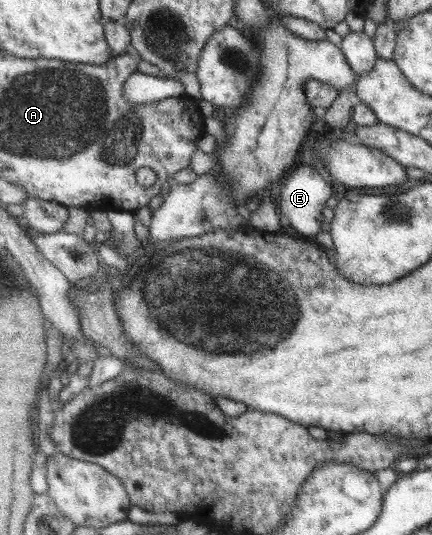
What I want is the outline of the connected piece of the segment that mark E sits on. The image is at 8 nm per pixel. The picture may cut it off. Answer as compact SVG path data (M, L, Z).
M300 166L278 188L278 200L275 205L278 212L287 216L290 226L296 232L306 239L313 239L315 234L320 232L320 223L323 220L321 210L325 207L324 202L328 200L330 194L332 194L330 186L314 168Z

